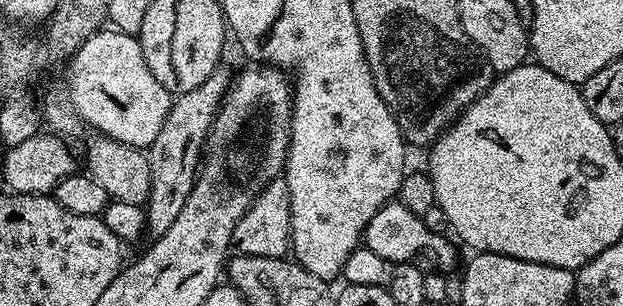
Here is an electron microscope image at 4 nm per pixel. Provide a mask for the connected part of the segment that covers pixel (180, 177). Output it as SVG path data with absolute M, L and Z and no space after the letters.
M215 70L209 80L205 80L205 84L193 88L193 92L178 95L172 101L169 116L161 132L157 132L157 140L153 140L146 151L151 173L151 191L145 203L146 233L151 234L152 239L169 232L173 220L177 220L177 212L181 212L181 208L185 208L185 200L189 200L189 192L199 173L207 136L211 132L211 125L215 123L215 114L233 81L232 75L227 75L225 70Z

